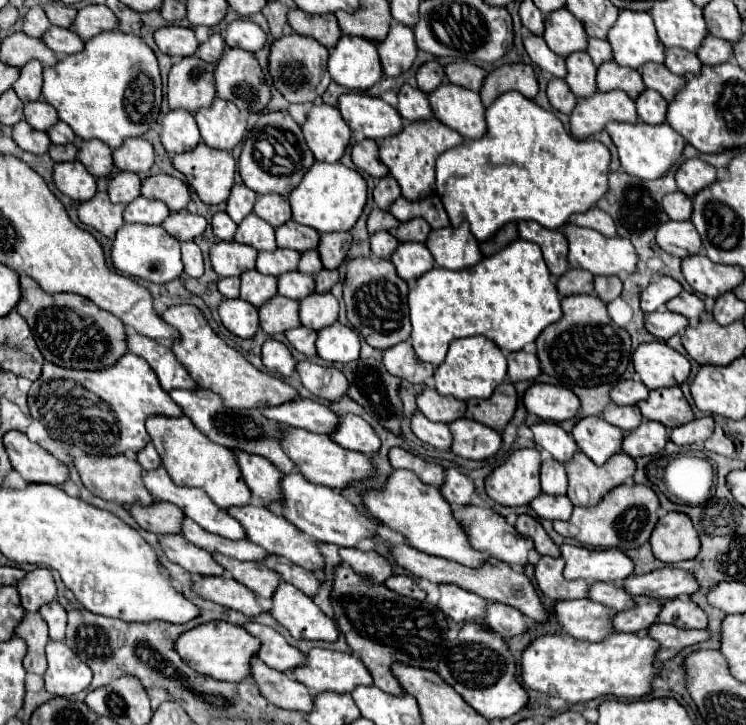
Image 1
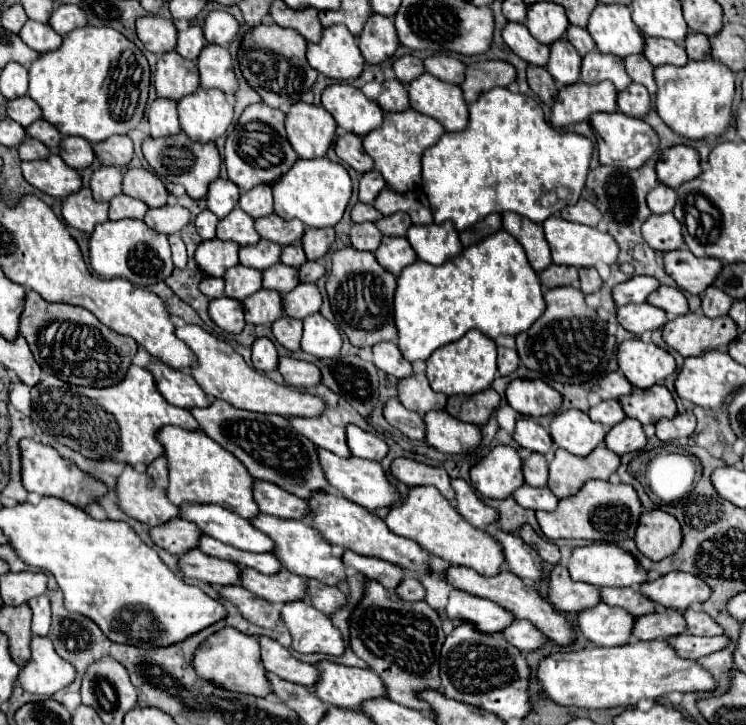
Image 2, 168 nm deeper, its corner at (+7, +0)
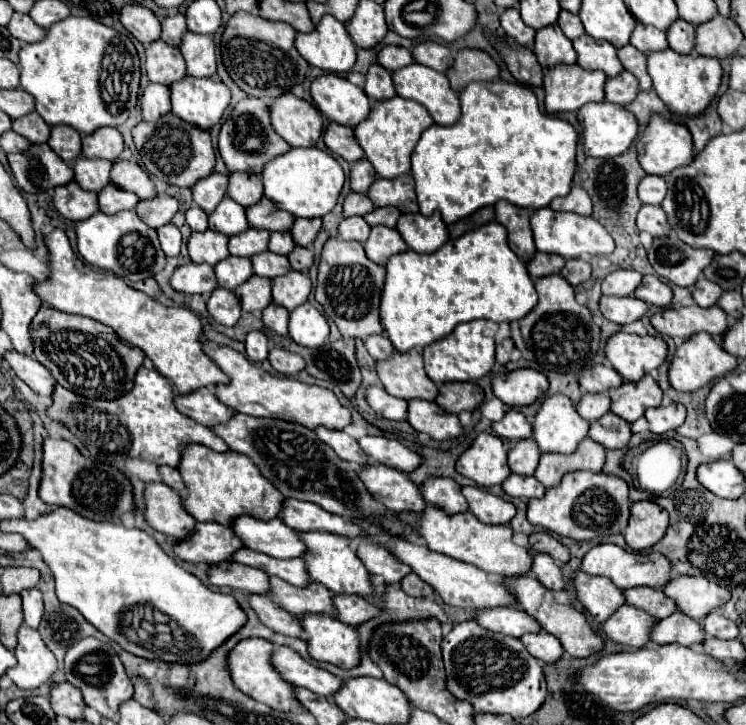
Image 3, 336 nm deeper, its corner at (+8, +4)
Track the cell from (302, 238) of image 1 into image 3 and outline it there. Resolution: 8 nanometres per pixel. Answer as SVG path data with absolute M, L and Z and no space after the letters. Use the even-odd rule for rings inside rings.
M260 199L256 205L246 207L246 219L250 227L266 229L266 231L290 231L294 223L294 215L276 207L270 199Z

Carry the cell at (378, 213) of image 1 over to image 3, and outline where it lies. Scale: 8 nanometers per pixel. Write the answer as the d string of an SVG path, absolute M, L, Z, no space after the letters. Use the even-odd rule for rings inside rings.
M350 191L346 195L346 199L344 199L344 215L346 217L350 217L350 215L366 215L372 209L374 209L374 205L368 199L368 195L364 195L364 193Z

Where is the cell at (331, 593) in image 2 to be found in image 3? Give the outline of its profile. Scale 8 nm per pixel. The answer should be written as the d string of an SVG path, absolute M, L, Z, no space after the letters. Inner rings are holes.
M334 595L334 605L338 609L338 619L342 623L348 623L352 627L358 627L374 617L380 615L380 609L370 605L368 601L360 597L350 597L350 595Z

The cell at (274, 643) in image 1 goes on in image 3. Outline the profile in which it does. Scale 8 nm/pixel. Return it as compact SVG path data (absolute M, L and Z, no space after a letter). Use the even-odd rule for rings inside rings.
M278 647L272 655L272 663L274 663L276 671L288 683L292 683L296 687L310 689L316 695L332 697L342 687L340 677L336 677L336 675L332 675L332 673L320 669L320 667L314 667L312 663L302 659L290 647Z

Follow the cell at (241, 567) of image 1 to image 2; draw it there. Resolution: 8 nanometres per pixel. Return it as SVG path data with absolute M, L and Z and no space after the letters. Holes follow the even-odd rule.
M241 567L239 573L239 583L251 591L253 595L259 595L265 601L271 603L287 603L287 601L297 601L305 599L305 581L299 575L289 573L287 569L281 569L275 575L263 575L255 569Z

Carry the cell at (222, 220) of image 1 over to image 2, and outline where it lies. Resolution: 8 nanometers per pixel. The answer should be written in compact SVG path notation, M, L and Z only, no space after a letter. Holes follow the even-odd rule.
M205 209L203 213L199 213L199 217L195 219L195 227L197 227L197 231L199 231L199 235L201 235L203 239L215 239L217 223L219 223L217 215L211 213L209 209Z

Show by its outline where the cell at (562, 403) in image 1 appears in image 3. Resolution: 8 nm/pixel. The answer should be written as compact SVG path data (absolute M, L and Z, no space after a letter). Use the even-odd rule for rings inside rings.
M516 369L492 377L494 395L508 407L534 403L548 389L548 379L536 369Z

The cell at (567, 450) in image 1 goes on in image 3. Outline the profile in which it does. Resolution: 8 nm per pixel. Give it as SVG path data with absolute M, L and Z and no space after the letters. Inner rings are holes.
M508 409L504 413L504 417L496 423L492 423L492 431L508 441L518 441L518 439L526 439L532 433L532 427L528 423L528 419L516 411L516 409Z

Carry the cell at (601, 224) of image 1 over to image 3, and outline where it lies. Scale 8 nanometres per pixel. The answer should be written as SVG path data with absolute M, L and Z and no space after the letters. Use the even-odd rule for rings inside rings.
M574 185L566 197L554 199L550 203L550 207L556 209L556 211L564 209L564 211L580 213L580 215L592 215L592 203L588 199L588 193L580 185Z

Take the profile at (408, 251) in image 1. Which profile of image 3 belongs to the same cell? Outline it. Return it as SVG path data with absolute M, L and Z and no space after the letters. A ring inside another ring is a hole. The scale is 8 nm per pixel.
M372 227L370 237L364 243L366 257L376 261L378 265L384 265L384 259L396 251L406 251L406 243L400 237L400 233L392 227Z

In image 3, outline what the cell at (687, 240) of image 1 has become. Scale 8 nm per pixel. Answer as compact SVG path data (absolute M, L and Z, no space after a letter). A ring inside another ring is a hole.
M642 205L640 211L638 211L636 225L638 225L640 231L650 233L652 237L660 237L660 235L670 233L664 209L660 205Z

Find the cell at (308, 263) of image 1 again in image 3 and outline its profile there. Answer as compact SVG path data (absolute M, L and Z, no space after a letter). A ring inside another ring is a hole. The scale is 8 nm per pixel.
M270 233L270 241L268 241L268 249L272 253L278 253L278 255L288 255L292 251L294 243L292 243L292 237L290 233Z

